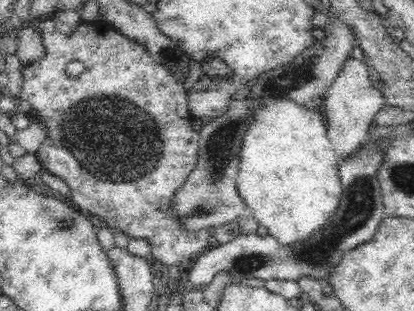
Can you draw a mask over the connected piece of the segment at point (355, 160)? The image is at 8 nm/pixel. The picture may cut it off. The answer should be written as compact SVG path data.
M390 138L370 140L346 159L339 159L339 181L342 183L342 198L339 199L338 210L328 220L327 225L313 235L298 243L282 246L272 235L256 235L242 233L227 243L215 244L191 264L187 272L187 282L194 288L204 290L214 276L227 272L240 280L241 278L260 278L260 280L295 281L300 276L311 276L326 279L333 268L341 261L342 253L368 242L383 220L385 208L381 186L377 179L378 166L384 160L384 149L381 143Z

